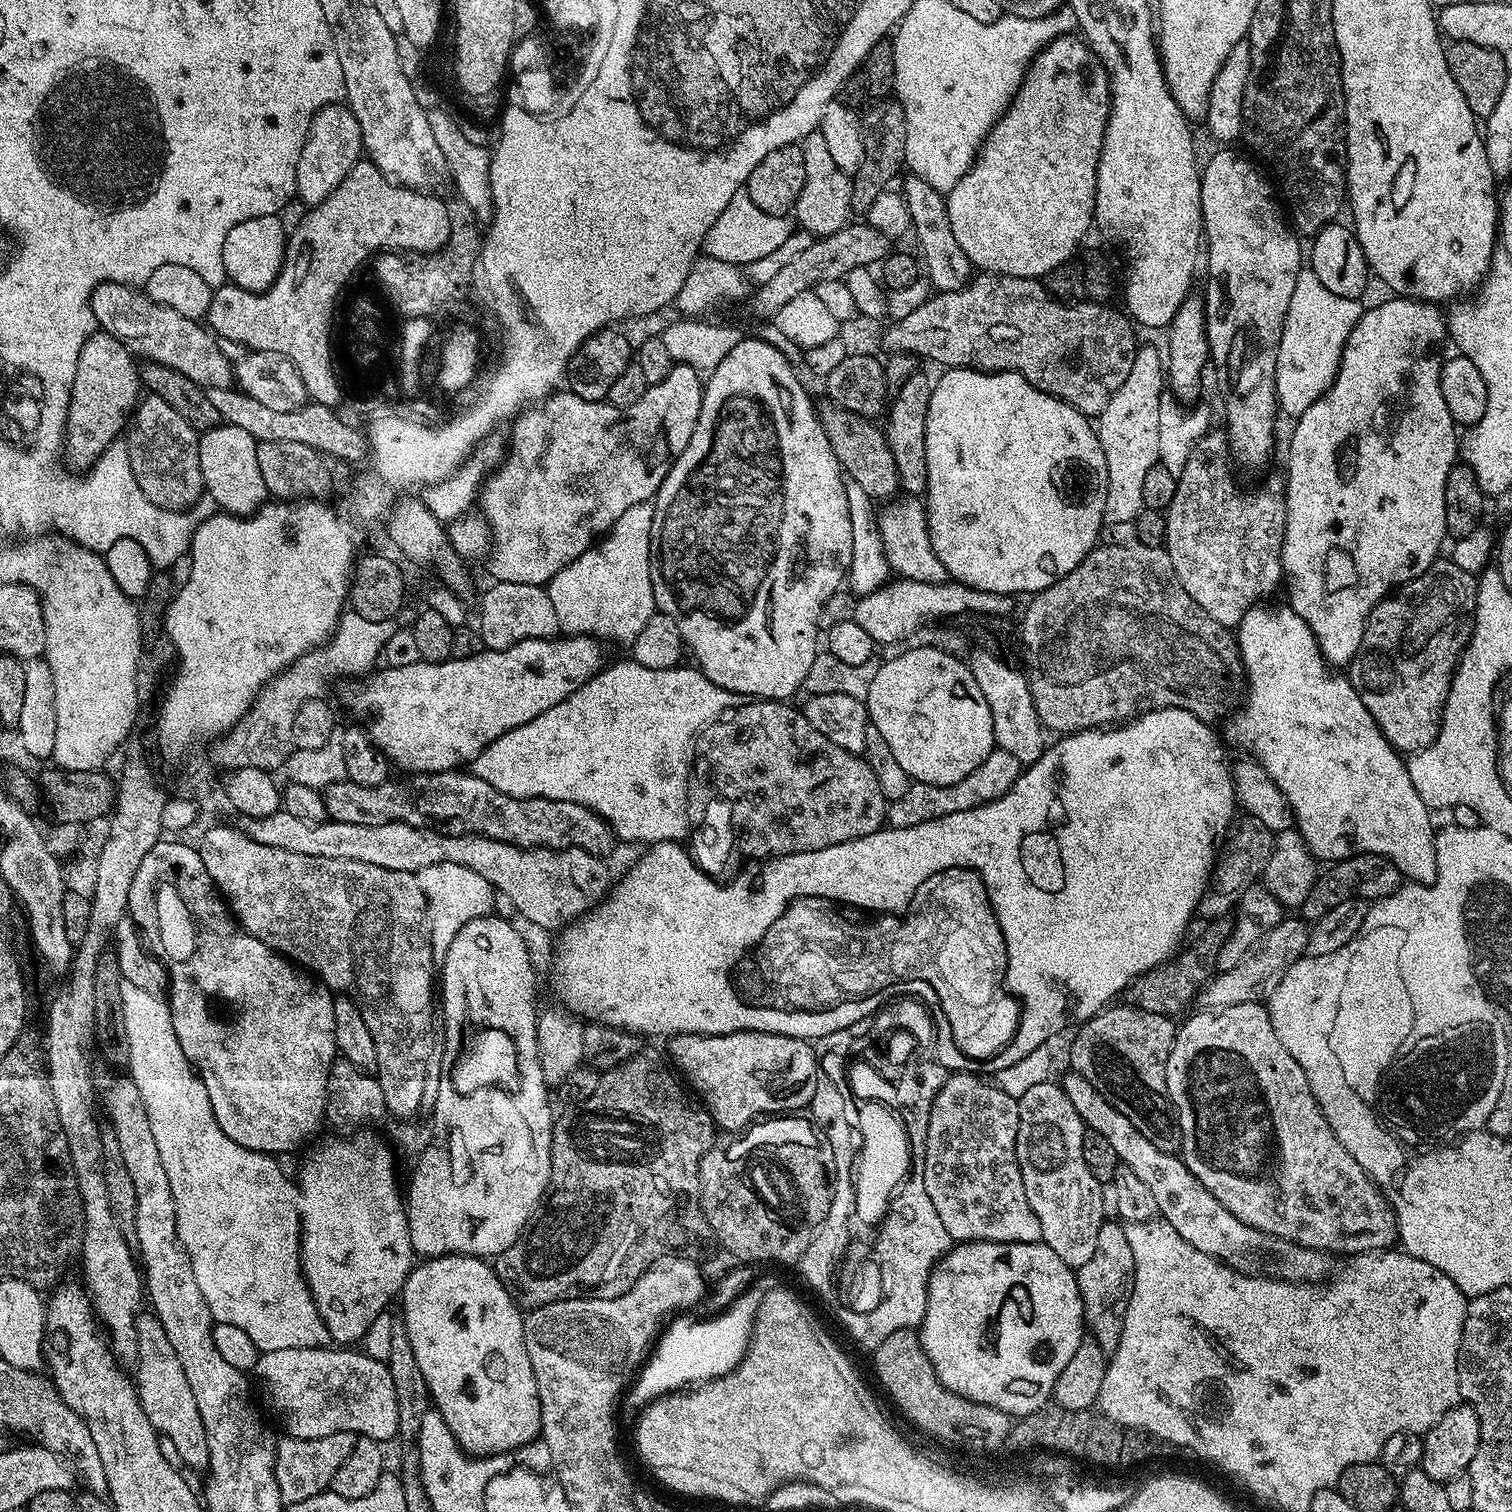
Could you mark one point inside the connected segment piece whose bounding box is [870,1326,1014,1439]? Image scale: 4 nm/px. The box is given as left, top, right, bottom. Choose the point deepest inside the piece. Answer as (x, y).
(900, 1363)

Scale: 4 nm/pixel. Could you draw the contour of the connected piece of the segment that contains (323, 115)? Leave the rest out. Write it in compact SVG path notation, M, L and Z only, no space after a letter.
M343 103L327 104L316 113L308 131L308 141L304 144L302 158L296 167L296 196L304 199L308 206L321 204L350 174L354 165L361 163L364 152L362 130L352 109Z

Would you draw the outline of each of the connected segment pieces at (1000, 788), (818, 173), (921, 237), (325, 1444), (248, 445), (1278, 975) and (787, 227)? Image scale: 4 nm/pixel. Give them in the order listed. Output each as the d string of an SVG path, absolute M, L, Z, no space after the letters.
M995 747L986 758L986 762L982 762L978 770L966 774L962 782L954 782L950 786L909 783L906 794L889 803L887 823L893 828L918 826L939 816L949 816L956 814L958 810L970 810L989 804L992 800L1000 800L1002 794L1006 794L1006 790L1010 790L1010 786L1018 780L1021 771L1022 765L1018 762L1018 758L1014 758L1014 754L1006 754L1006 750Z
M815 130L802 141L804 149L804 165L806 178L802 182L802 190L796 199L794 220L803 231L813 237L829 236L849 223L852 211L852 181L849 173L834 166L834 157L826 146L826 138L822 138L819 130Z
M911 174L905 175L902 195L906 206L912 215L911 231L916 232L916 244L920 247L919 259L922 261L923 271L936 292L962 290L974 275L970 258L962 254L962 246L954 239L954 230L950 230L948 217L948 201L945 193L934 190L930 182Z
M353 1432L336 1433L327 1435L326 1438L309 1440L299 1440L290 1435L277 1439L276 1481L280 1487L281 1501L293 1504L306 1498L314 1498L319 1492L329 1491L338 1466L342 1466L342 1462L350 1458L357 1439L358 1436Z
M221 423L207 429L200 437L200 469L204 491L214 498L217 509L234 516L250 516L260 511L261 504L269 499L268 487L258 464L257 441L246 430L233 424Z
M1285 918L1278 926L1264 933L1259 944L1249 951L1244 959L1225 972L1217 971L1200 990L1198 1004L1201 1009L1215 1010L1226 1006L1264 1004L1278 990L1278 982L1286 978L1286 970L1294 966L1308 950L1309 925L1303 919Z
M741 190L734 194L734 198L730 198L726 210L718 214L718 222L710 226L703 251L722 262L747 266L750 262L758 262L758 258L766 258L766 254L774 254L774 250L778 250L778 246L782 246L782 242L786 242L793 231L793 221L787 215L766 214L766 210L762 210L754 203L754 198L750 198L747 190Z

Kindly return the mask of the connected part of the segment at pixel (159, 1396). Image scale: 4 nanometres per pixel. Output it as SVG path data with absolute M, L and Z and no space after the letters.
M154 1314L144 1315L137 1315L136 1318L138 1354L134 1361L136 1367L134 1383L136 1393L142 1402L142 1410L146 1410L146 1418L150 1418L157 1433L167 1443L168 1440L172 1443L173 1448L180 1455L181 1465L189 1464L192 1468L207 1469L206 1426L202 1426L202 1414L198 1414L198 1402L194 1402L194 1390L190 1390L186 1370L182 1370L182 1362L178 1354L174 1354L174 1346L170 1346L170 1338L166 1336L166 1330L160 1319Z

